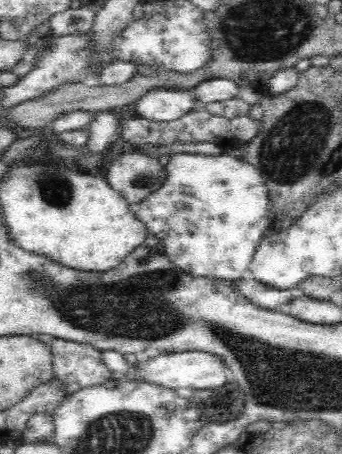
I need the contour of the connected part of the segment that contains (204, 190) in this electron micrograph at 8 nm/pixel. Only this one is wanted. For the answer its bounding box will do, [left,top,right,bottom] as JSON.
[133,152,270,281]

